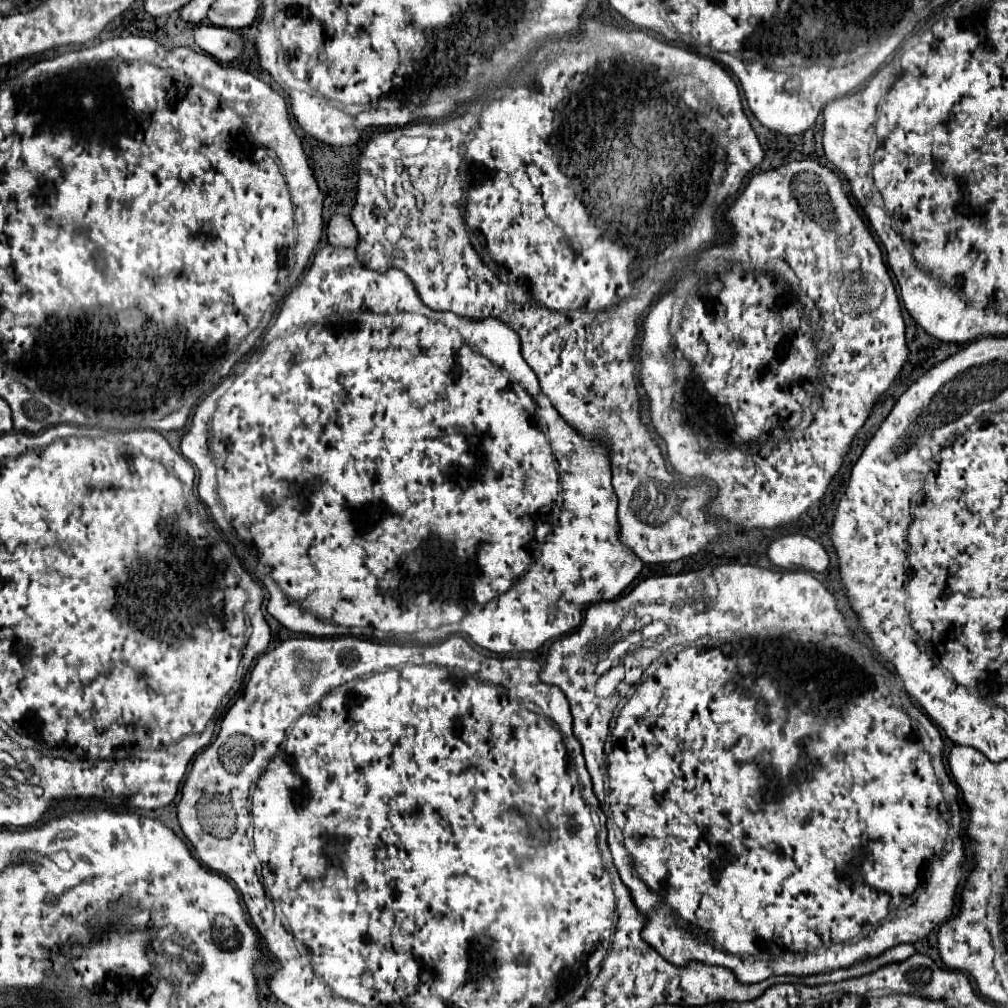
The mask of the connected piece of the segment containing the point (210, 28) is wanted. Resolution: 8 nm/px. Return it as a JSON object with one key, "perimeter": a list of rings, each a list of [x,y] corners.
{"perimeter":[[[197,25],[195,43],[219,63],[233,63],[245,53],[245,43],[237,31],[215,25]]]}

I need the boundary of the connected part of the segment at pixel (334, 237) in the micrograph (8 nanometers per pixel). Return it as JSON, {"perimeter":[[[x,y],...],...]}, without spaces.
{"perimeter":[[[331,215],[329,223],[327,223],[327,239],[331,245],[337,247],[355,247],[357,245],[357,231],[351,223],[349,217],[345,215]]]}

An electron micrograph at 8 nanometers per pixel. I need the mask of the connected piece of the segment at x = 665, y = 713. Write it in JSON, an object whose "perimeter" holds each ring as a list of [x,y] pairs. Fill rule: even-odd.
{"perimeter":[[[737,563],[715,565],[679,575],[651,577],[641,581],[635,589],[631,589],[627,595],[619,599],[601,601],[597,605],[587,607],[581,627],[569,633],[567,637],[557,639],[547,653],[547,661],[539,677],[543,683],[557,685],[569,701],[573,733],[579,739],[583,756],[587,759],[587,769],[593,779],[593,791],[597,799],[607,803],[605,811],[609,811],[611,829],[611,837],[607,839],[607,843],[613,855],[613,863],[619,871],[621,881],[631,891],[635,907],[647,919],[641,937],[675,967],[685,967],[693,961],[727,967],[735,973],[741,985],[759,983],[771,975],[807,977],[817,973],[829,973],[833,969],[845,969],[849,965],[855,965],[857,961],[877,957],[893,945],[923,941],[935,927],[953,917],[955,895],[961,872],[965,870],[963,866],[966,864],[965,837],[961,827],[963,811],[957,799],[959,791],[947,775],[945,765],[941,763],[943,739],[939,735],[937,725],[929,721],[929,717],[919,707],[915,707],[909,697],[903,697],[905,709],[901,707],[897,697],[897,682],[900,678],[896,673],[883,667],[879,661],[875,661],[875,657],[869,655],[865,647],[857,647],[863,643],[855,641],[855,637],[849,633],[845,617],[835,605],[835,595],[829,593],[810,572],[761,569]],[[615,641],[617,666],[599,677],[595,673],[595,665]],[[616,687],[617,695],[631,696],[615,721],[615,727],[611,731],[613,749],[605,757],[603,747],[609,737],[609,721],[613,717],[615,697],[599,697],[609,696]],[[715,949],[723,951],[727,957],[715,957]]]}

